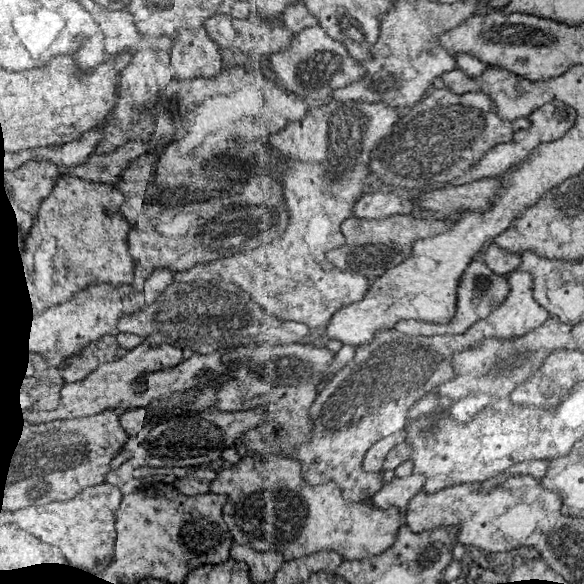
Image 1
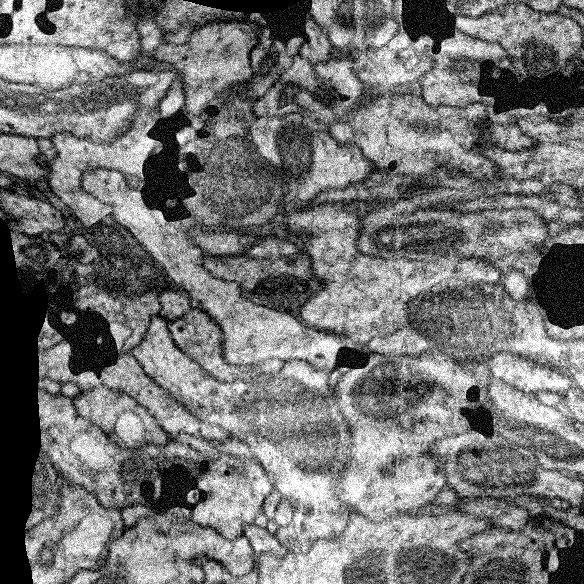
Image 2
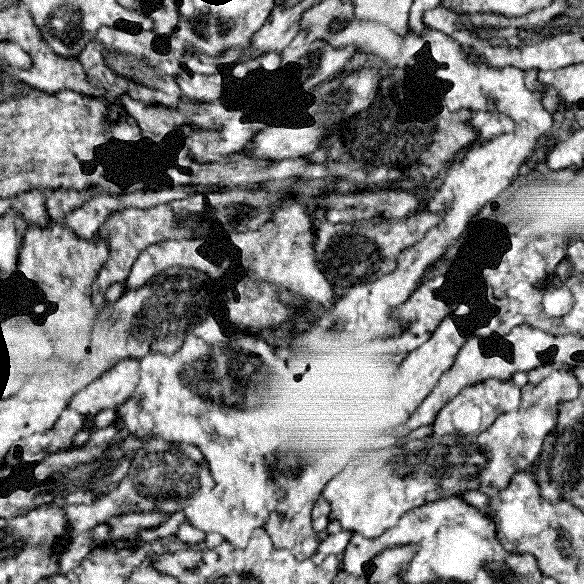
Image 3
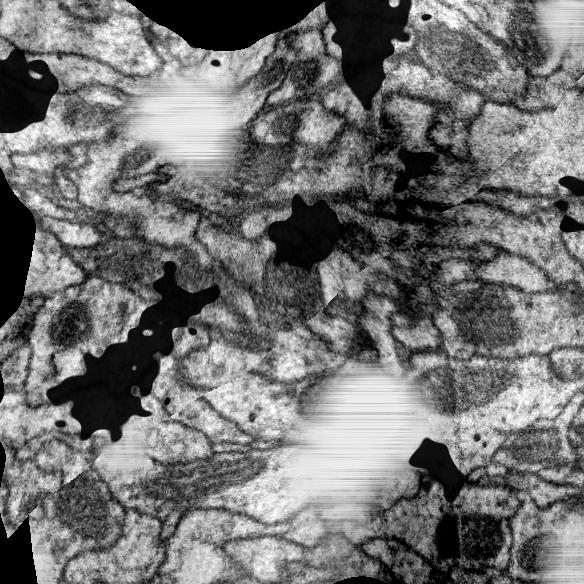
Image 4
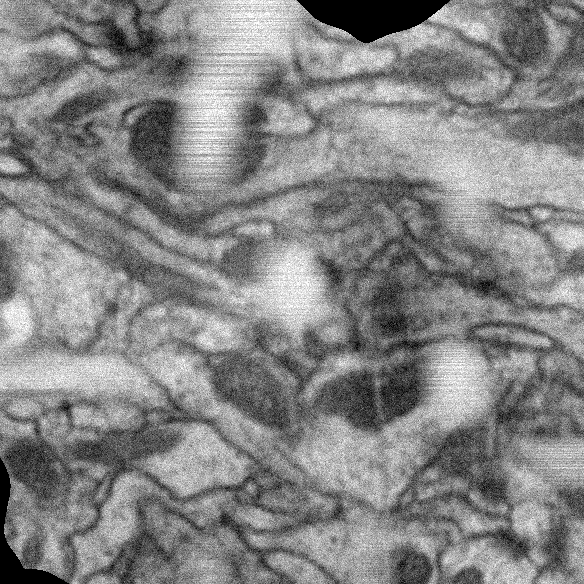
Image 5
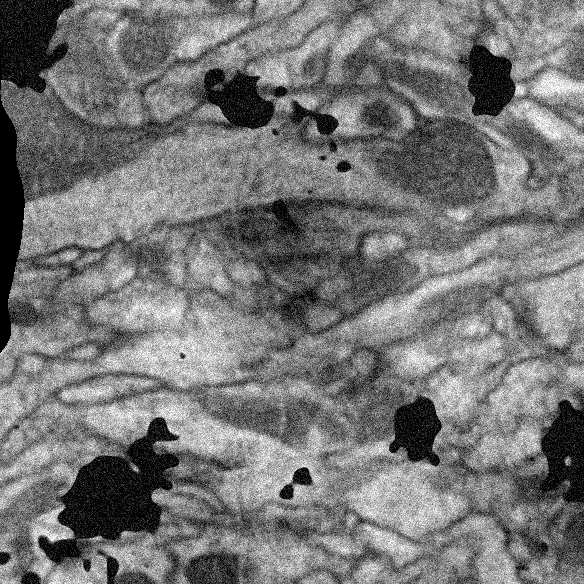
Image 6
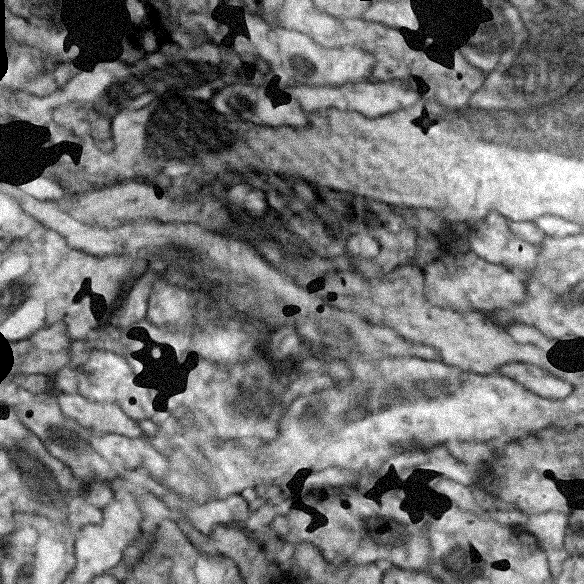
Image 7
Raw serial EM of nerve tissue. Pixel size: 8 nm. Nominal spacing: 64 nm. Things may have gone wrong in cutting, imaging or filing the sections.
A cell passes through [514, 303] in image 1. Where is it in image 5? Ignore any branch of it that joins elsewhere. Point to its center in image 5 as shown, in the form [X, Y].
[248, 396]

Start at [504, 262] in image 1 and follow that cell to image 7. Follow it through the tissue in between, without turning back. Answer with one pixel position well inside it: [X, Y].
[134, 308]

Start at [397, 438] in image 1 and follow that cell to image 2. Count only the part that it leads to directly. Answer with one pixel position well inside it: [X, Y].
[283, 515]

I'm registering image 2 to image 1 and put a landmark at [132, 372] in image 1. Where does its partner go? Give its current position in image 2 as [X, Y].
[558, 431]

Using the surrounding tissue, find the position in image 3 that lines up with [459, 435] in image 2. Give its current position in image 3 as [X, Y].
[187, 437]

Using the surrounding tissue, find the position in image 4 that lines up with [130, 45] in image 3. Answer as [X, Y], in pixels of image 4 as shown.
[466, 33]

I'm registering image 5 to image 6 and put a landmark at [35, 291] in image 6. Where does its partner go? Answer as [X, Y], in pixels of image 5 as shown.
[568, 245]

